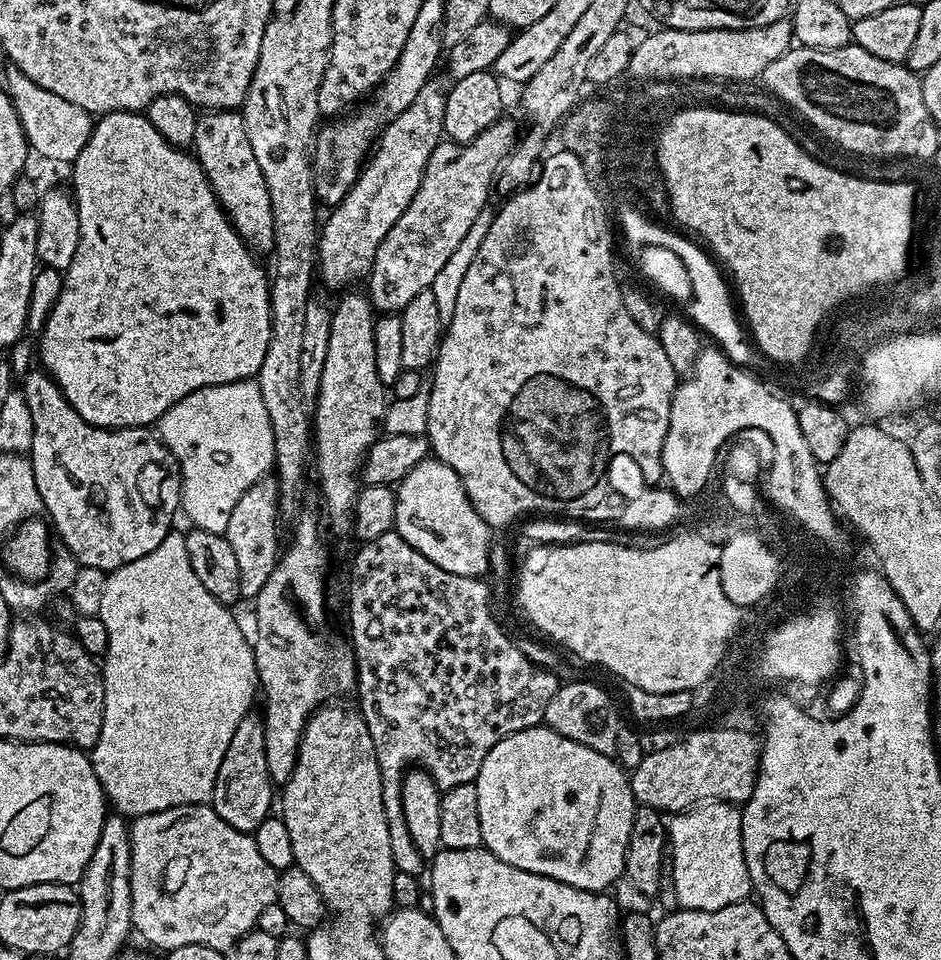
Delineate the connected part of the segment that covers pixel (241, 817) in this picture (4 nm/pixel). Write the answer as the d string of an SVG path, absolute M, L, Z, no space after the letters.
M252 710L241 718L238 726L234 726L234 738L230 738L230 746L226 746L222 766L218 766L218 778L214 778L210 803L222 822L230 822L234 830L252 834L273 811L272 791L274 785L266 766L264 717L259 711Z

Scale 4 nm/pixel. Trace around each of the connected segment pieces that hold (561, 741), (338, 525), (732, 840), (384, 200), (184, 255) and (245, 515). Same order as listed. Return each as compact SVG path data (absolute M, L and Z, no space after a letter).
M537 726L502 738L475 772L483 847L502 862L587 892L604 892L624 876L626 846L638 805L632 797L629 773L613 757L598 754L598 750L590 750L590 746L582 746L552 728Z
M348 290L343 293L344 296L340 301L335 301L332 310L332 321L330 322L330 346L326 353L326 366L322 370L322 378L320 379L320 390L314 401L314 476L320 479L320 492L324 495L324 508L328 511L328 520L326 516L326 524L333 528L336 532L351 533L354 528L354 509L356 507L356 497L360 494L362 487L361 472L362 465L368 455L368 447L378 439L378 433L382 428L382 421L386 411L386 399L384 400L384 392L386 396L386 386L378 378L378 370L374 366L374 326L376 325L376 316L372 307L372 301L368 299L363 291L352 292L356 290Z
M705 802L673 815L667 821L670 855L674 862L674 886L677 887L680 908L722 910L722 906L730 906L740 900L749 899L753 887L742 850L740 814L741 809L737 805L727 802Z
M433 78L418 90L418 98L398 114L385 126L380 133L374 151L367 157L366 163L361 167L360 176L354 182L352 189L342 198L340 204L331 209L328 221L323 221L319 229L320 240L316 245L316 262L318 265L318 276L323 287L328 290L332 288L347 289L355 280L363 281L368 272L372 269L374 254L378 254L378 246L382 246L382 238L390 234L390 226L402 218L402 210L410 206L410 198L418 194L418 186L422 182L422 174L426 170L426 162L430 162L430 154L434 154L434 146L438 146L444 136L444 119L446 118L446 84L439 78Z
M105 112L93 123L89 141L76 160L72 161L70 169L71 191L74 193L80 223L78 250L74 250L74 262L63 269L64 285L38 336L39 363L40 360L44 363L41 364L43 371L56 381L70 406L74 406L74 410L82 414L87 424L95 428L142 428L155 425L160 416L170 410L170 406L182 402L182 398L186 398L186 394L194 394L194 390L256 377L262 360L266 358L266 348L270 346L272 333L272 306L268 292L270 276L265 265L263 268L252 257L255 256L253 249L244 243L243 238L236 233L236 227L228 221L195 155L168 144L166 138L154 130L147 115L138 112Z
M271 475L264 476L258 482L238 498L238 506L230 512L230 522L223 532L223 536L230 542L230 547L234 549L234 555L238 561L238 586L240 587L241 597L248 602L255 601L256 595L266 586L266 581L270 574L274 574L276 562L282 555L282 540L280 544L280 524L282 517L278 506L278 486Z

